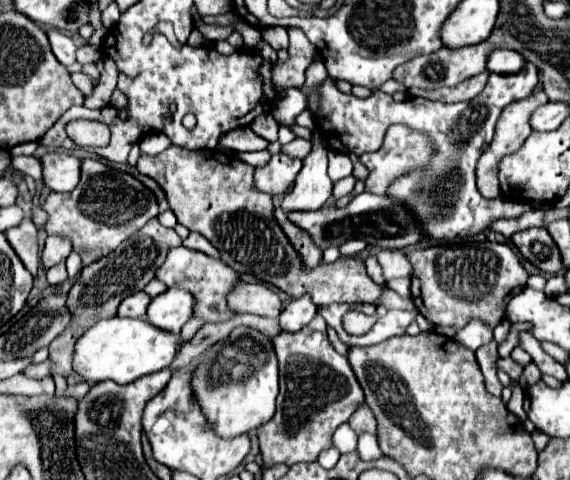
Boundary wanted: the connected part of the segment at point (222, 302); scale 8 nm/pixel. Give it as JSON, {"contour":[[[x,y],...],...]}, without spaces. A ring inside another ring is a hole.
{"contour":[[[184,246],[170,248],[164,264],[158,266],[156,270],[156,278],[164,282],[168,288],[178,286],[178,288],[188,290],[194,296],[194,314],[192,314],[194,318],[202,318],[204,322],[226,322],[236,316],[236,312],[230,310],[226,296],[230,294],[230,290],[238,286],[240,276],[230,266],[226,266],[220,258],[212,258]]]}

